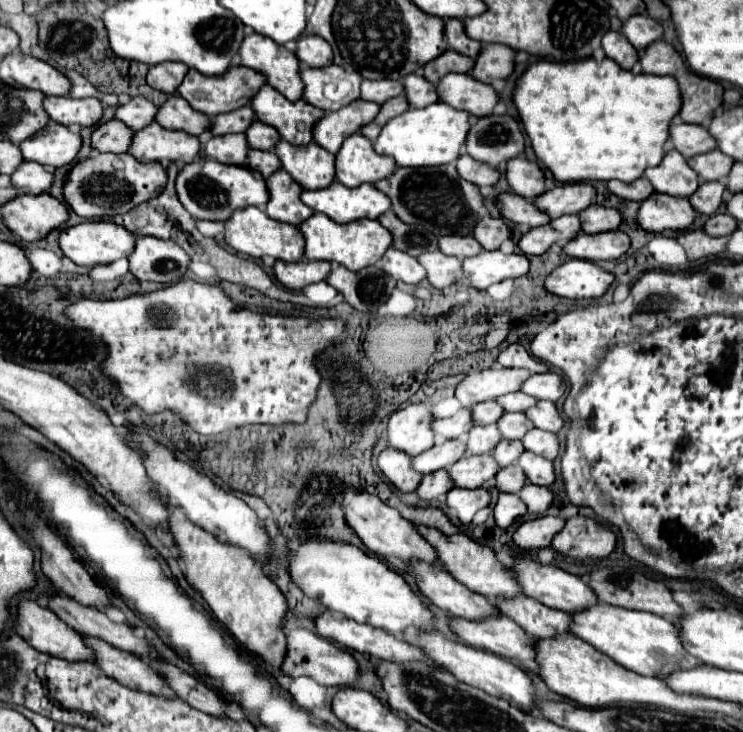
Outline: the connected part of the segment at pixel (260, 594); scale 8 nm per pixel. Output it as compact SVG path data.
M160 492L160 500L168 504L170 518L166 520L166 526L174 536L174 546L178 548L176 560L180 562L188 584L202 594L214 616L236 636L242 646L250 648L272 668L280 670L286 654L286 638L280 630L280 622L286 614L284 594L248 552L242 552L242 548L234 548L232 544L222 544L216 536L210 536L210 532L198 528L194 522L184 518L182 508L172 504L164 492Z

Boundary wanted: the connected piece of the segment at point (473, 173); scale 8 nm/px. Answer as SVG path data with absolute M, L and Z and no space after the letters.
M462 154L458 158L456 166L458 166L458 174L464 180L468 180L468 182L480 186L480 188L482 186L492 186L492 184L496 184L500 180L500 172L496 168L492 168L492 166L488 166L484 162L478 162L468 154Z

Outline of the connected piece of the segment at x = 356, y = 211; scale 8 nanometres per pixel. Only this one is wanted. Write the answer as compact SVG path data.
M340 182L324 190L304 190L302 202L316 212L326 214L338 224L348 224L360 218L376 220L382 212L392 208L390 198L376 190L374 184L362 184L358 188L346 188Z

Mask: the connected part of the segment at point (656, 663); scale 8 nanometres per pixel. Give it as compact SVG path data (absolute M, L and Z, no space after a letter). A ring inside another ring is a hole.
M594 604L586 610L574 612L574 636L592 644L598 652L610 656L616 664L622 664L628 670L634 670L642 676L652 674L670 674L674 670L692 668L698 664L694 656L690 656L682 644L678 628L650 612L626 610L612 604Z

